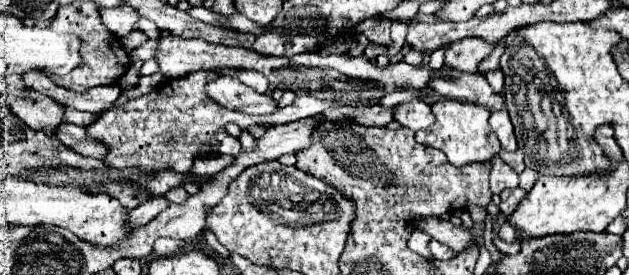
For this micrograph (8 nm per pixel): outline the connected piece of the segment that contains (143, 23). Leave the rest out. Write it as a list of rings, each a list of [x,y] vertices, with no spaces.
[[[143,17],[133,26],[132,30],[144,32],[149,39],[158,39],[160,36],[160,31],[156,27],[156,24]]]

